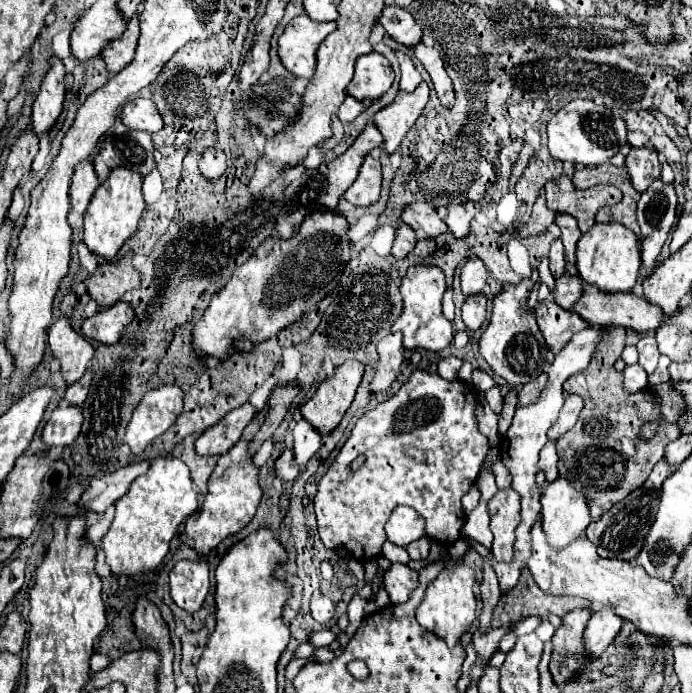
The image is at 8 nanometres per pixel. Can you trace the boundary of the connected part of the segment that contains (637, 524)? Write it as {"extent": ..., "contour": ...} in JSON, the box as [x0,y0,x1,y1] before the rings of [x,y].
{"extent":[586,464,672,560],"contour":[[[656,464],[652,474],[646,480],[646,486],[640,490],[634,490],[632,494],[628,494],[628,498],[624,498],[622,502],[614,504],[600,520],[592,522],[586,528],[586,536],[590,538],[590,542],[598,548],[600,556],[606,558],[620,558],[620,560],[632,560],[638,556],[640,548],[644,546],[644,536],[648,534],[648,526],[652,524],[652,518],[656,514],[656,506],[658,506],[658,498],[660,498],[660,486],[666,480],[666,476],[672,470],[668,470],[662,464]]]}

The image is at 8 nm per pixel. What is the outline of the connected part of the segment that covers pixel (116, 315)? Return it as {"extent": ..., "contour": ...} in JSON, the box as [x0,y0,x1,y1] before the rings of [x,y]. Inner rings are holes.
{"extent":[82,302,134,344],"contour":[[[116,302],[110,308],[100,308],[94,318],[86,318],[82,324],[82,334],[96,338],[102,344],[118,344],[132,322],[134,308],[128,302]]]}

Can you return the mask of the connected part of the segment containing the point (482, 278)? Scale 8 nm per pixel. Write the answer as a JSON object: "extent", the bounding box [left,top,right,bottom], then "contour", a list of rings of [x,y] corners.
{"extent":[460,258,488,296],"contour":[[[470,258],[460,274],[462,280],[462,292],[464,296],[472,296],[472,294],[480,294],[484,284],[488,278],[488,270],[484,266],[484,262],[480,258]]]}

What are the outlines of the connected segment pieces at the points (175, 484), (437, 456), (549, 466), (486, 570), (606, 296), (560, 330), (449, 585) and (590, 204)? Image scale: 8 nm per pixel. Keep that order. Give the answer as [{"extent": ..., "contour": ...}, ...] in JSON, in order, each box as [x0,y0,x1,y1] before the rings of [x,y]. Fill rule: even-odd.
[{"extent":[102,456,198,576],"contour":[[[164,456],[154,458],[148,472],[142,474],[140,478],[136,478],[132,482],[128,494],[116,502],[116,518],[114,518],[110,530],[106,532],[106,536],[102,538],[102,548],[106,552],[106,564],[112,568],[112,574],[134,576],[138,572],[154,570],[162,562],[162,558],[168,554],[170,540],[174,538],[178,526],[190,514],[196,514],[196,510],[198,510],[198,492],[190,478],[188,466],[178,458],[164,458]]]},{"extent":[314,370,488,562],"contour":[[[416,370],[410,380],[386,402],[368,410],[352,428],[350,438],[334,458],[330,470],[318,482],[314,496],[314,510],[318,518],[318,532],[328,550],[344,548],[358,562],[374,560],[382,554],[382,546],[388,540],[384,524],[392,510],[400,504],[412,506],[426,520],[426,534],[444,544],[452,546],[462,532],[466,522],[460,498],[472,488],[478,478],[480,464],[488,454],[488,440],[478,432],[474,420],[476,390],[464,382],[448,382],[438,374]],[[356,456],[366,456],[358,470],[350,470]]]},{"extent":[538,440,558,484],"contour":[[[550,440],[550,442],[542,448],[542,452],[540,452],[540,462],[538,462],[538,466],[546,472],[546,484],[548,484],[548,482],[554,482],[554,478],[558,476],[558,468],[556,468],[556,464],[558,464],[556,442]]]},{"extent":[478,560,500,630],"contour":[[[484,560],[484,568],[482,568],[482,584],[480,584],[480,592],[484,598],[484,608],[480,614],[480,628],[478,630],[490,630],[490,612],[492,606],[496,604],[496,598],[500,596],[500,588],[498,588],[498,578],[496,572],[492,568],[492,564],[488,560]]]},{"extent":[572,286,664,332],"contour":[[[588,286],[586,290],[586,302],[578,302],[572,308],[580,318],[584,318],[590,326],[606,326],[606,324],[614,324],[614,326],[626,326],[632,328],[636,332],[648,332],[658,328],[664,322],[662,310],[650,302],[644,300],[644,296],[636,296],[632,292],[602,292],[596,286]]]},{"extent":[534,300,574,352],"contour":[[[544,300],[534,308],[534,318],[552,352],[560,352],[570,342],[570,324],[574,320],[574,314],[570,310],[560,308],[554,300]]]},{"extent":[416,562,476,648],"contour":[[[458,562],[454,570],[444,568],[436,580],[430,582],[422,604],[416,610],[416,620],[426,630],[432,630],[440,640],[454,648],[462,636],[470,630],[476,618],[476,598],[474,598],[474,572],[464,562]]]},{"extent":[546,176,622,232],"contour":[[[568,176],[558,178],[556,182],[548,182],[546,186],[546,200],[548,208],[554,214],[570,214],[578,220],[578,228],[588,232],[594,224],[594,214],[602,206],[612,206],[620,202],[622,194],[614,188],[614,194],[592,194],[592,190],[578,190]]]}]

